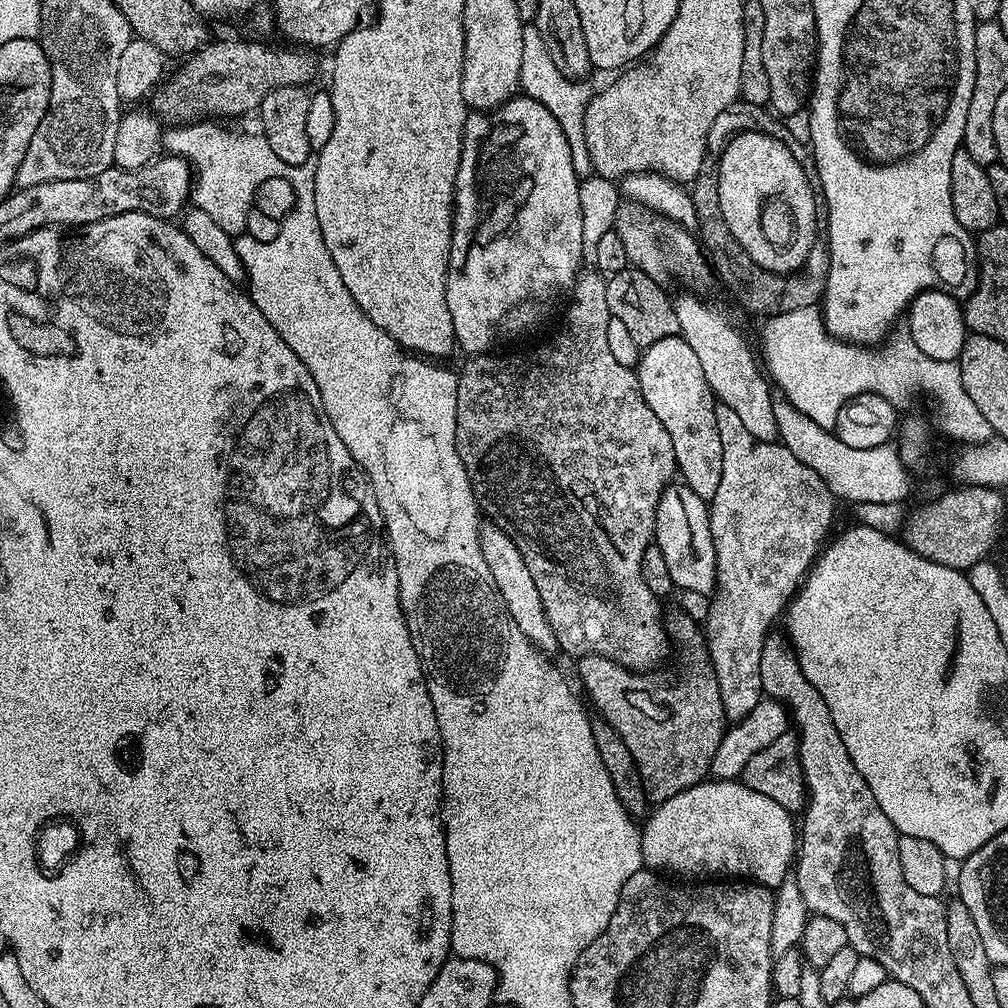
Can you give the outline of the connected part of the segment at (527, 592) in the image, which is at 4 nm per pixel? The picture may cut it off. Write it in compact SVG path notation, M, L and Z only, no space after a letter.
M491 522L481 523L480 545L482 546L482 558L490 569L490 578L494 578L494 586L514 622L518 622L518 630L526 634L526 638L536 648L545 654L552 654L557 651L554 630L550 630L550 622L542 610L542 597L538 595L538 586L534 586L534 578L530 578L530 570L522 554L518 554L518 546L506 534L506 530L499 528Z

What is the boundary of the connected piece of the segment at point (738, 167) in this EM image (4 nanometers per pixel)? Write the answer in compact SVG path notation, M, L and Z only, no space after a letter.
M748 130L741 136L736 136L724 148L724 153L718 159L718 182L714 191L720 199L722 218L740 244L740 249L751 258L755 264L762 266L767 272L781 274L795 274L803 269L806 258L810 254L813 244L818 239L816 233L817 193L812 191L810 182L798 166L794 154L786 150L781 140L766 135L763 130Z

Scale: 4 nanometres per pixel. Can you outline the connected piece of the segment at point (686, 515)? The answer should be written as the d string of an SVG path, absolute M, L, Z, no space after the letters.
M673 482L660 495L656 507L655 547L662 550L670 578L677 589L711 593L716 586L716 555L708 521L709 505L683 482Z

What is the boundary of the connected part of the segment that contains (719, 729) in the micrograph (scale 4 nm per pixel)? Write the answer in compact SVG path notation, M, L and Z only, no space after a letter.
M672 612L666 616L666 631L673 645L681 644L688 648L688 660L692 663L685 666L684 673L677 680L652 676L656 674L649 674L647 671L634 672L605 656L581 656L575 661L580 684L584 687L583 695L592 699L591 707L597 708L598 716L610 724L630 750L637 764L638 774L641 775L645 794L653 805L661 804L666 798L674 798L674 794L701 783L709 775L714 750L718 750L718 742L722 742L726 731L720 687L711 663L705 656L701 625L699 628L684 612Z

